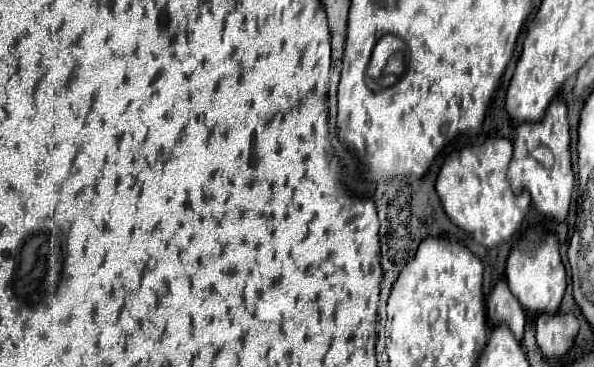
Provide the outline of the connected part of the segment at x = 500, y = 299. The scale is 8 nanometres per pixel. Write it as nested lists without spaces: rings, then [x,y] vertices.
[[[500,279],[492,293],[486,299],[486,307],[488,307],[488,317],[492,319],[492,323],[506,323],[514,337],[518,341],[522,341],[524,335],[524,323],[526,323],[526,315],[524,309],[520,307],[518,299],[514,299],[514,295],[510,293],[510,289],[506,287],[506,281]]]

